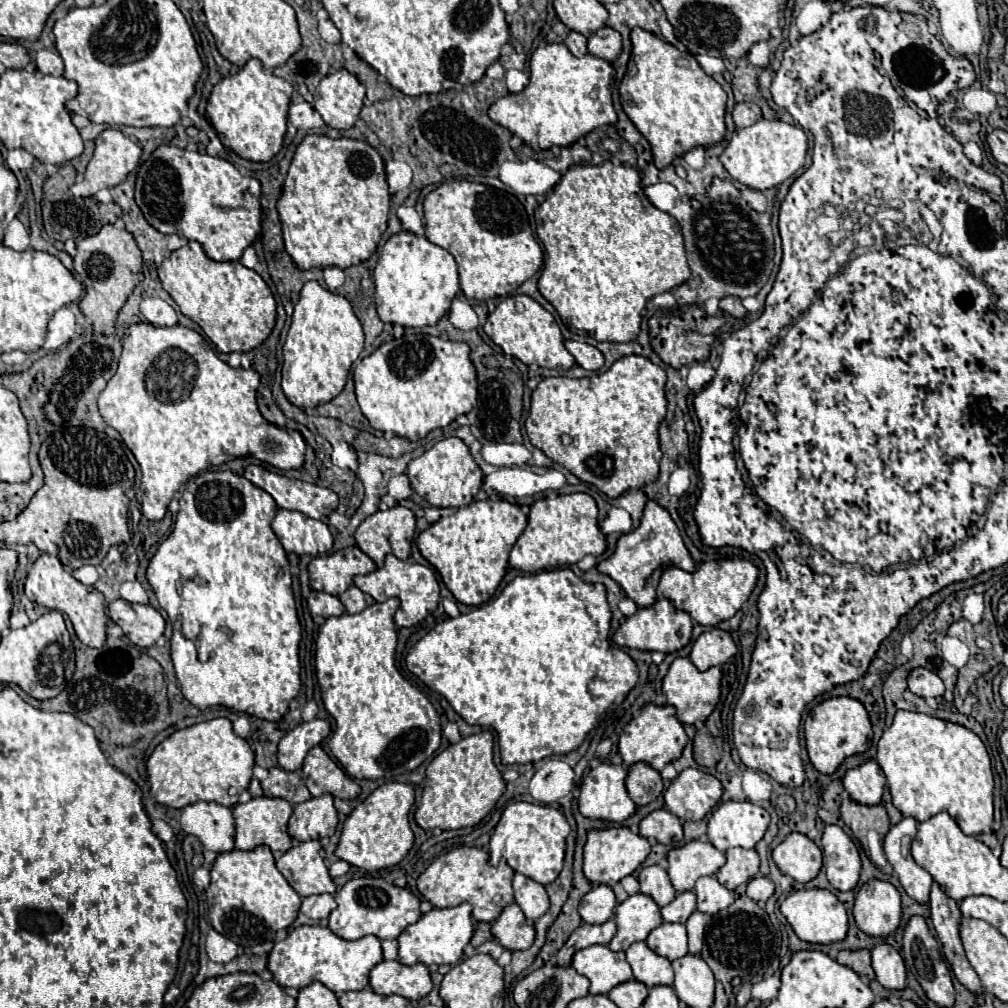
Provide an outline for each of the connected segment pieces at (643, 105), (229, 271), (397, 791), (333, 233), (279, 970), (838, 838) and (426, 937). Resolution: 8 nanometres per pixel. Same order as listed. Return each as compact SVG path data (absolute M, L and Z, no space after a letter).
M634 28L630 40L632 54L618 92L624 112L650 142L654 164L664 168L694 146L720 142L726 134L726 92L722 86L700 68L692 54L680 52L652 32Z
M198 242L172 252L158 268L158 276L180 312L204 330L218 352L248 352L262 344L274 328L276 302L268 284L240 262L210 260Z
M386 782L378 786L364 802L360 802L342 826L342 836L334 854L362 870L382 870L396 866L412 848L414 834L408 824L408 812L414 804L414 788L410 784Z
M308 134L298 144L282 186L282 194L278 198L278 214L282 222L286 252L300 270L326 266L338 266L344 270L352 264L368 260L386 230L388 210L390 194L386 184L386 170L380 154L374 148L358 140L332 140L320 134Z
M296 926L288 936L274 944L268 954L268 970L284 988L304 988L312 982L322 982L332 992L364 990L370 970L382 962L382 948L376 936L364 936L348 942L332 934L324 926Z
M828 824L822 834L822 856L830 884L842 892L852 890L860 878L860 854L850 836L838 826Z
M460 904L454 908L432 908L428 914L422 914L420 920L412 926L408 926L398 936L398 962L400 964L450 964L454 966L464 946L470 942L474 926L472 926L472 906Z

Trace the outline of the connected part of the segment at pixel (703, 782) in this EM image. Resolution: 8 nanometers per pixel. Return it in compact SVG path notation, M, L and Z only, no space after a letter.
M684 768L666 788L664 802L672 814L684 820L702 820L720 800L722 782L700 770Z

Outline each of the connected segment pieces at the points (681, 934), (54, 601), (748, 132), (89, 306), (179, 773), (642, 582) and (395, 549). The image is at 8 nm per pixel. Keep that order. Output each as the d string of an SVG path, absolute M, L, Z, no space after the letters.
M662 922L658 928L654 928L648 934L646 944L652 950L656 950L658 954L664 954L668 960L676 960L676 958L684 956L688 952L684 924L678 924L678 922Z
M42 554L34 562L32 570L28 572L28 580L26 580L26 596L28 596L28 600L32 600L40 606L64 612L70 618L78 638L86 646L100 648L106 642L106 620L108 620L108 616L104 610L104 594L98 592L96 588L88 588L88 586L80 584L72 576L72 572L58 560L58 556Z
M762 118L748 128L738 128L732 134L728 146L720 154L720 162L724 164L728 174L740 184L754 190L766 190L782 184L786 178L798 172L804 166L806 152L808 152L808 138L800 126L786 124L782 120Z
M112 224L102 226L98 234L76 242L74 270L86 288L86 294L80 300L82 314L92 320L94 332L112 334L120 308L124 306L134 286L144 278L142 276L142 254L134 242L134 236L128 230L114 228Z
M214 718L176 730L154 748L146 762L152 798L172 808L184 808L198 800L233 807L250 784L252 768L254 752L244 738L232 732L228 718Z
M648 500L638 528L622 534L618 538L614 554L598 562L596 568L602 574L608 574L626 592L626 596L632 598L638 606L650 606L656 600L656 586L658 586L660 572L668 566L680 566L682 570L694 570L694 560L688 548L684 546L680 530L674 524L668 510L660 506L656 500Z
M394 506L368 516L354 532L354 538L358 548L368 554L380 568L384 566L386 554L394 554L400 560L408 560L414 530L414 512L404 506Z

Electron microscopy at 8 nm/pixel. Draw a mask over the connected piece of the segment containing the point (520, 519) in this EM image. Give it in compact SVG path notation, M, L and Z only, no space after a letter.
M480 500L430 524L420 532L416 544L420 554L438 570L446 588L466 606L480 606L492 598L506 574L508 554L526 528L526 514L506 500Z

